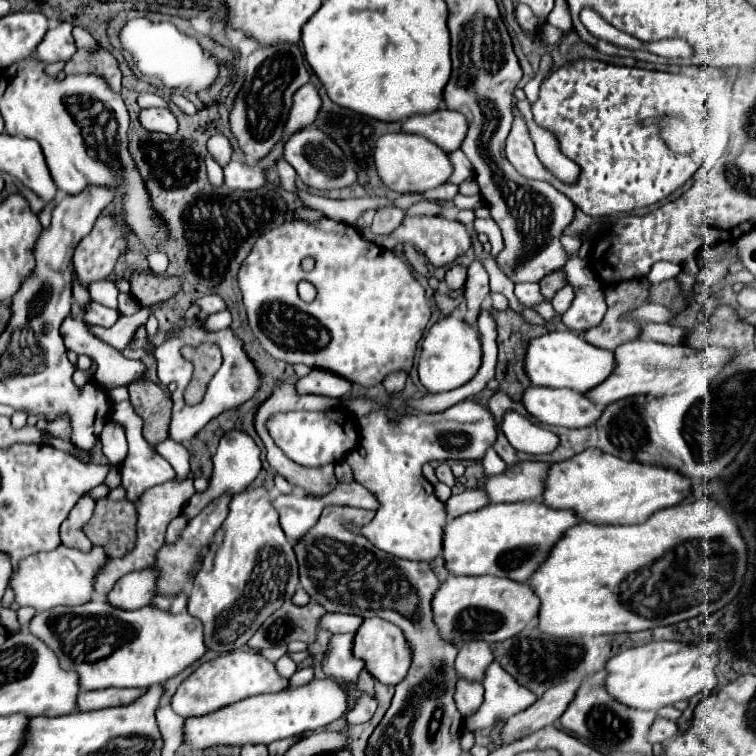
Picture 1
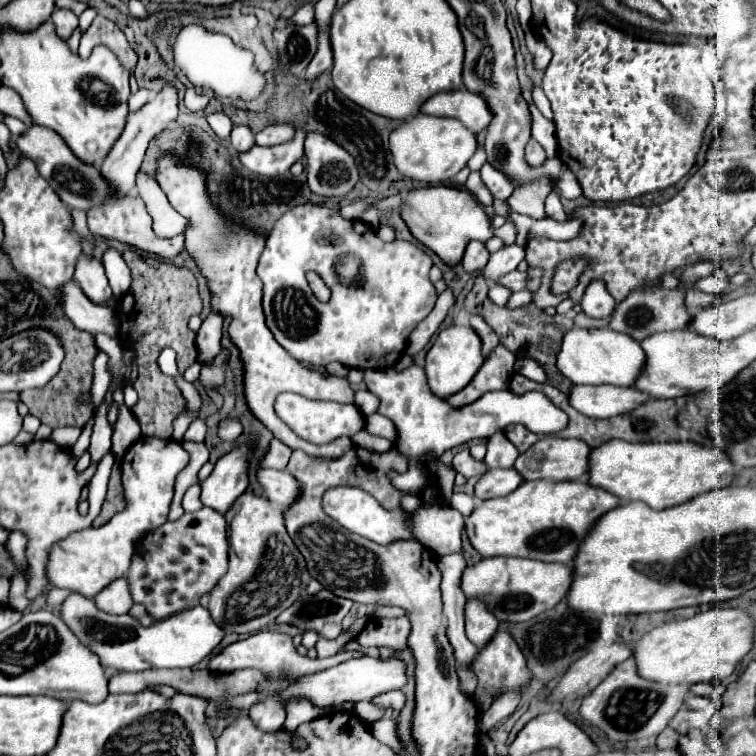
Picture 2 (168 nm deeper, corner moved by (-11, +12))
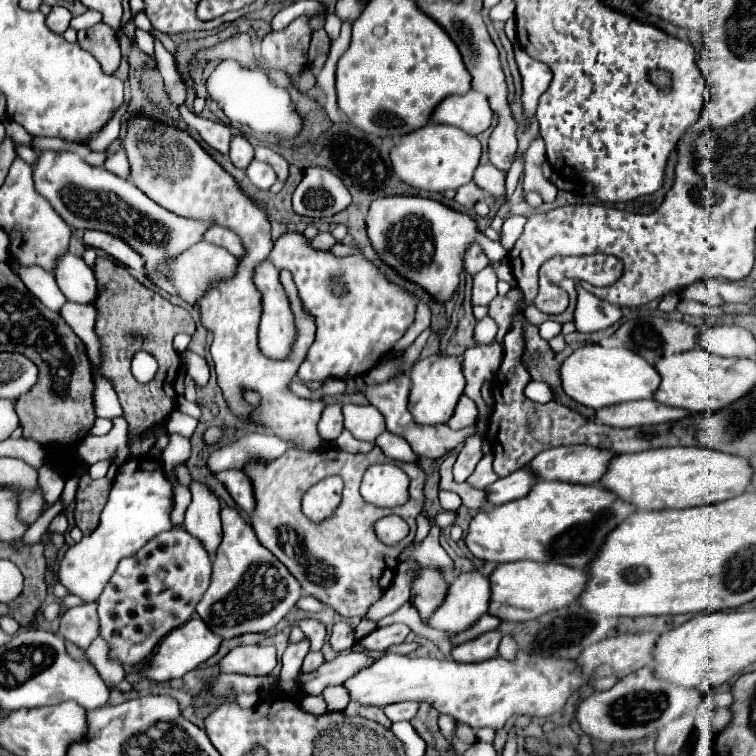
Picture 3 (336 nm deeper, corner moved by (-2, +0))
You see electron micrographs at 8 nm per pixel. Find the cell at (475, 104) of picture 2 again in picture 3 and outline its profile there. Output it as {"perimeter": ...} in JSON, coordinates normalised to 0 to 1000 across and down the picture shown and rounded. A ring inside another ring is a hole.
{"perimeter":[[[623,119],[612,127],[594,127],[586,132],[586,138],[581,138],[581,143],[570,151],[570,161],[597,164],[623,180],[631,180],[649,167],[652,148],[642,127]]]}

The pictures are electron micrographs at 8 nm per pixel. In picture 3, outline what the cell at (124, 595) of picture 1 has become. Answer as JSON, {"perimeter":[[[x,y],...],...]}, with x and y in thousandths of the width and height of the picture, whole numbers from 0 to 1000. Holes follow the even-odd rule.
{"perimeter":[[[115,796],[86,807],[78,825],[78,839],[97,852],[115,857],[131,841],[131,815],[126,810],[128,796]]]}

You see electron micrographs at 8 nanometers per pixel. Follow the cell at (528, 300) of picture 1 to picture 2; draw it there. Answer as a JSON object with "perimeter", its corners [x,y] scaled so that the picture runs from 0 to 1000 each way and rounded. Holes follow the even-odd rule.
{"perimeter":[[[680,357],[680,360],[675,360],[675,362],[669,362],[669,365],[659,368],[659,370],[653,370],[653,376],[661,376],[661,378],[677,384],[677,386],[690,384],[693,381],[693,373],[696,373],[696,362],[685,360],[685,357]]]}

